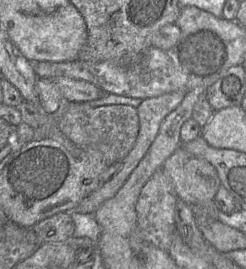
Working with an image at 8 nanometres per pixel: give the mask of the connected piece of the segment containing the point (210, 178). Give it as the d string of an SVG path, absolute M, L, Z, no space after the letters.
M180 146L165 161L162 166L165 175L170 179L178 199L192 206L194 204L213 200L221 181L217 170L205 159L190 154Z

